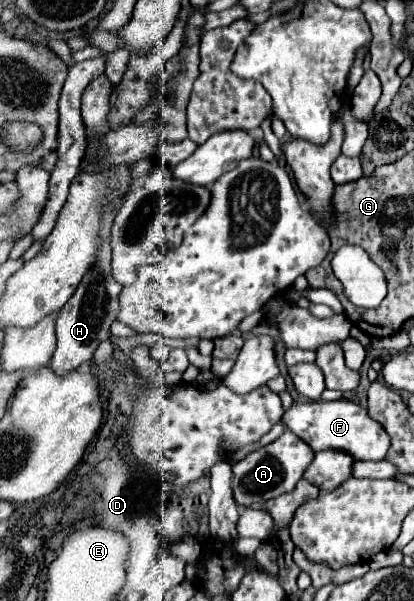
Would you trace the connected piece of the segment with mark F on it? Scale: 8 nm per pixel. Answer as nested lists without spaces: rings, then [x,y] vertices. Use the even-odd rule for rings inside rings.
[[[334,400],[334,402],[296,402],[288,412],[284,412],[282,422],[296,436],[304,438],[314,452],[320,450],[342,450],[352,454],[356,460],[384,460],[390,448],[390,436],[384,432],[380,422],[368,416],[368,410],[350,400]],[[312,442],[322,442],[322,446],[312,446]]]

